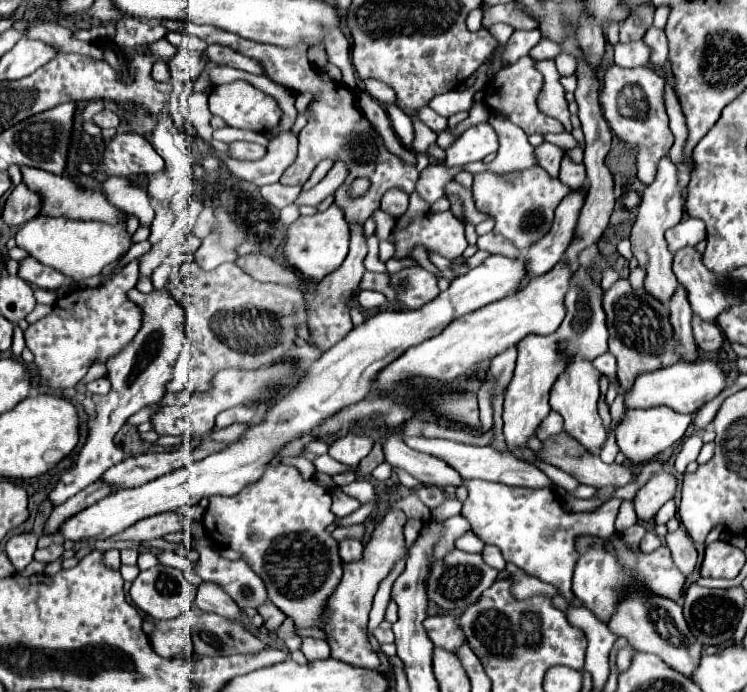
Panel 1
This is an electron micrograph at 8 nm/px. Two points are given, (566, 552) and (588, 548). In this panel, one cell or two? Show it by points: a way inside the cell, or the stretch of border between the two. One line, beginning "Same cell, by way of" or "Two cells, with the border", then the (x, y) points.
Two cells, with the border (574, 596), (572, 579), (580, 556), (576, 547), (577, 538), (581, 536), (603, 537)

